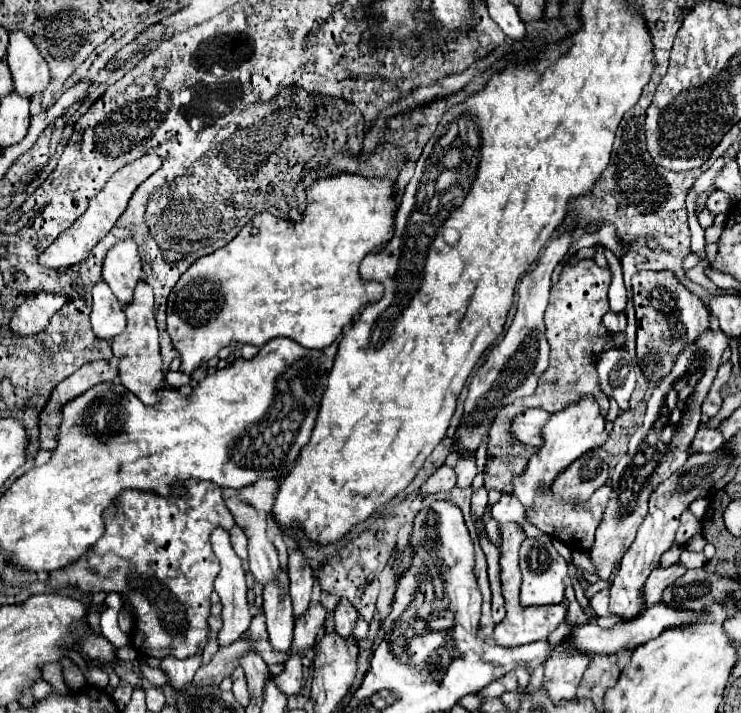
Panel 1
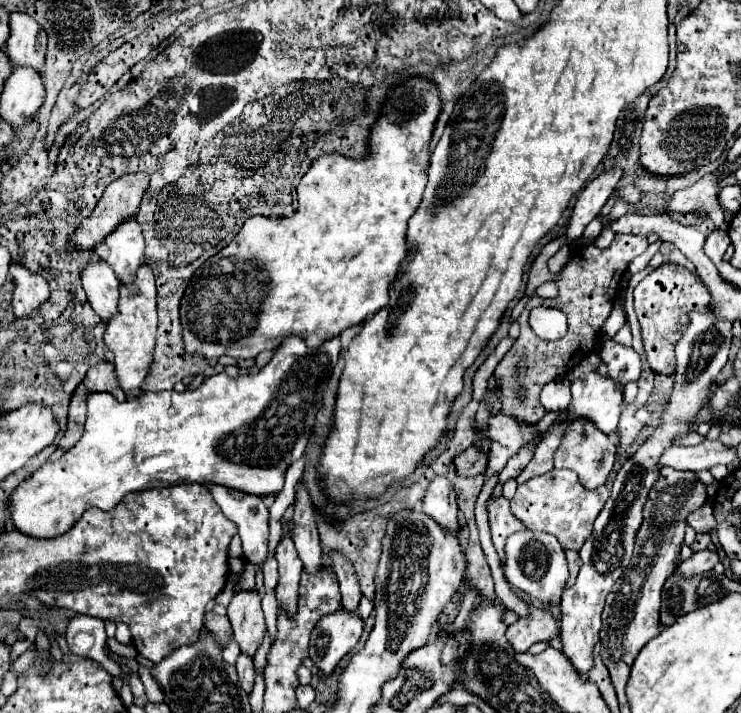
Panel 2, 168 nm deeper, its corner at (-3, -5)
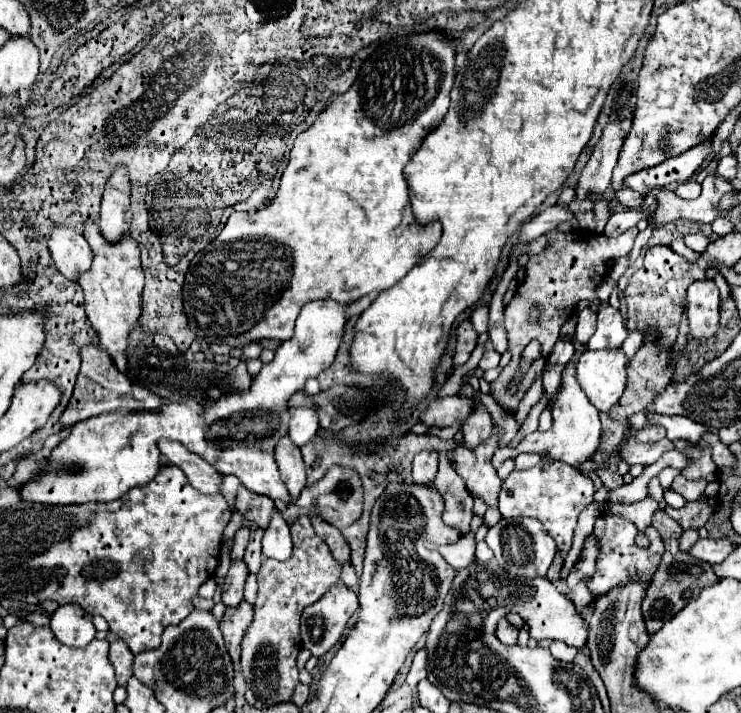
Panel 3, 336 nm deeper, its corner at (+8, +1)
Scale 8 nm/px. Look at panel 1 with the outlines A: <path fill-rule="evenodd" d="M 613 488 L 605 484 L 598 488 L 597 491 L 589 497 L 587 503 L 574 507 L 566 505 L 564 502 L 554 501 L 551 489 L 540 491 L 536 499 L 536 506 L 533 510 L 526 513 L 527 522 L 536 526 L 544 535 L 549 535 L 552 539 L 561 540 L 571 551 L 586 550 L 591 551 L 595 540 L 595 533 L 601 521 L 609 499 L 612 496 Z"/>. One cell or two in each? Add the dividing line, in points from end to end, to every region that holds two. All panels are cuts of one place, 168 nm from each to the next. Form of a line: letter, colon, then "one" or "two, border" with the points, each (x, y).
A: one

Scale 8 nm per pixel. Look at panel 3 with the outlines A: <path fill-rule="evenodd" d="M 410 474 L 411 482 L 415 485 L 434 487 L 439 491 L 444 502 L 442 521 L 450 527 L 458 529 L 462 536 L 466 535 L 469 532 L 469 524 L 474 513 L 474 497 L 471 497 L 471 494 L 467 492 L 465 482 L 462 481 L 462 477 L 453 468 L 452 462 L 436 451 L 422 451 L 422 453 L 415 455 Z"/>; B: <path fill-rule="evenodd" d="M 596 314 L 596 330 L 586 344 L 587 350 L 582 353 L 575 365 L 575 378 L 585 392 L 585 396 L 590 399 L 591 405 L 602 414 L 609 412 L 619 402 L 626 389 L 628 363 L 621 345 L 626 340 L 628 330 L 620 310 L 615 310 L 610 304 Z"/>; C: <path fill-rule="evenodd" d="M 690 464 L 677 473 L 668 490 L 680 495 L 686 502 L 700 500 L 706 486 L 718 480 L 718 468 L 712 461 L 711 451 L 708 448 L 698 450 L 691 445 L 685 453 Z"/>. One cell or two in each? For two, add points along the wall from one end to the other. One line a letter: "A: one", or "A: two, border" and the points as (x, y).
A: two, border (438, 454), (437, 470), (434, 486)
B: two, border (621, 349), (604, 349), (587, 350)
C: two, border (716, 473), (697, 480), (690, 480), (679, 474)

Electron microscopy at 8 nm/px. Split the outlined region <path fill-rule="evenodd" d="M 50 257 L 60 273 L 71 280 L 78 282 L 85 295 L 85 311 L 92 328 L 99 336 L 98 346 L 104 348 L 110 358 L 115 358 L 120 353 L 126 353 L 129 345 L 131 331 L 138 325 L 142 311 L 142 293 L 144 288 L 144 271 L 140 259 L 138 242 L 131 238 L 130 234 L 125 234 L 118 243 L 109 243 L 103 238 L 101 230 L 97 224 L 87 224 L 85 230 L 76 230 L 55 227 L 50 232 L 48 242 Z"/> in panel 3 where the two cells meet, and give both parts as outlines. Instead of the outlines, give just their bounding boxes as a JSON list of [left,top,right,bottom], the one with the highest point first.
[[78,224,144,359],[48,227,93,282]]

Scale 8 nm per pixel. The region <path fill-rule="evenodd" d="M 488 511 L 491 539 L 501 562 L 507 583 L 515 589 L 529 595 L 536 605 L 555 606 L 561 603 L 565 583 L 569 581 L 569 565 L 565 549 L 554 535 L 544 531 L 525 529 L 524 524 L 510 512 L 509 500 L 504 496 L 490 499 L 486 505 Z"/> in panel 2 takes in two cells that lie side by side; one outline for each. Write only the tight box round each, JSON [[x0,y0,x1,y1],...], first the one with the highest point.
[[486,496,525,562],[503,529,569,606]]

